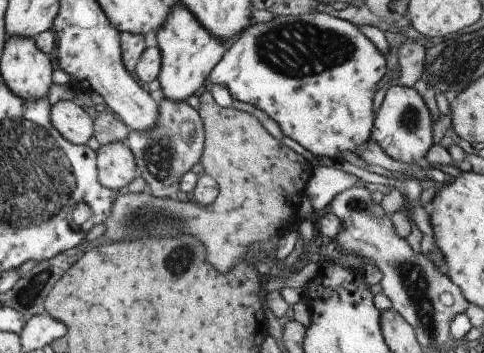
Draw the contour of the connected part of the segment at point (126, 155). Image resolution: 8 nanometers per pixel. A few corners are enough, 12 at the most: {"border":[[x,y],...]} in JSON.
{"border":[[126,142],[96,153],[101,186],[118,192],[139,175]]}

